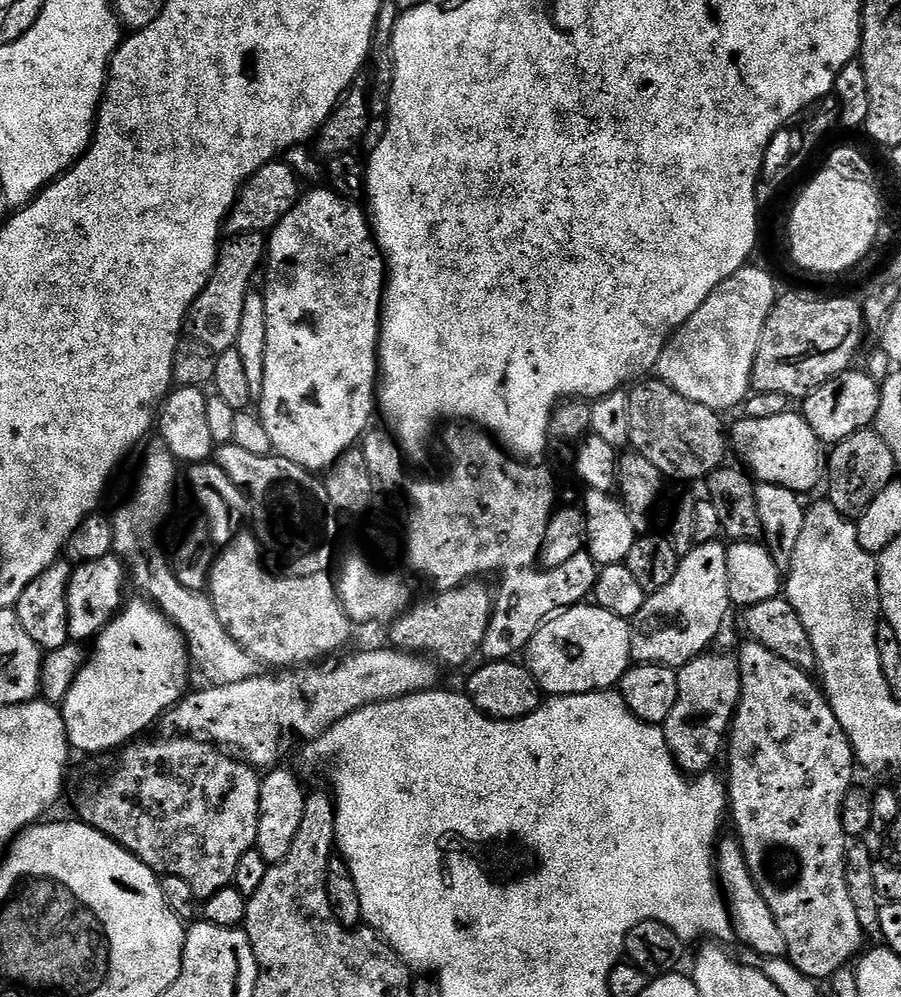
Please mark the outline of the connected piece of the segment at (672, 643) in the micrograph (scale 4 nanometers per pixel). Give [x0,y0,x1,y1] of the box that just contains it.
[630,539,732,670]

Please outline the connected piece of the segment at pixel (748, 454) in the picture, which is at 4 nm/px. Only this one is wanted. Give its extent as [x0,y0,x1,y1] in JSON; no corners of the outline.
[730,410,822,494]

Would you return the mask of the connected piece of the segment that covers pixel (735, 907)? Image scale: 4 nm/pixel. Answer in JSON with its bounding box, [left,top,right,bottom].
[714,838,787,957]

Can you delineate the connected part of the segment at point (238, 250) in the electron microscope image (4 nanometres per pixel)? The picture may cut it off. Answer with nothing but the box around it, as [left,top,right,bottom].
[186,232,266,354]

